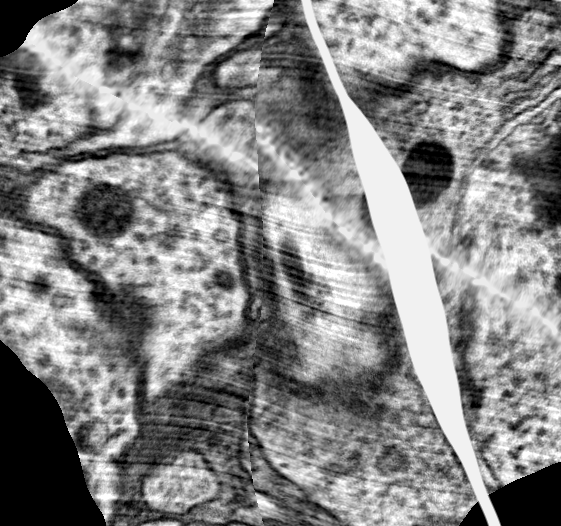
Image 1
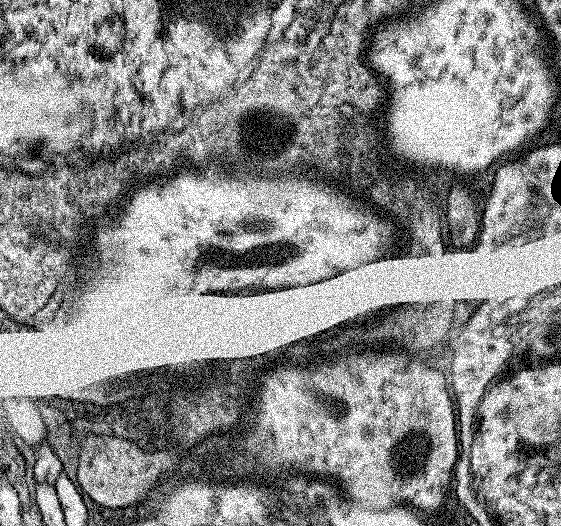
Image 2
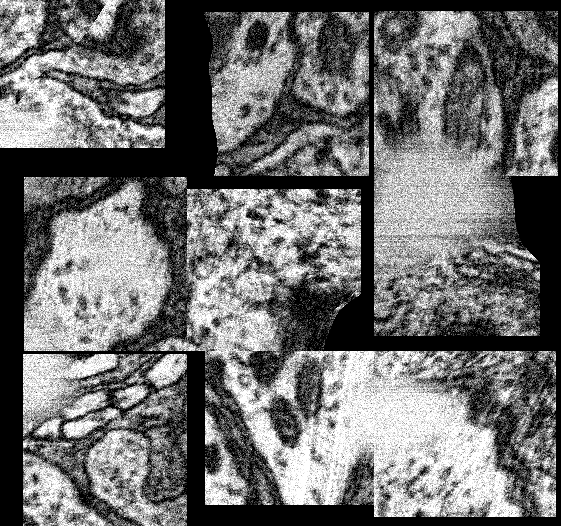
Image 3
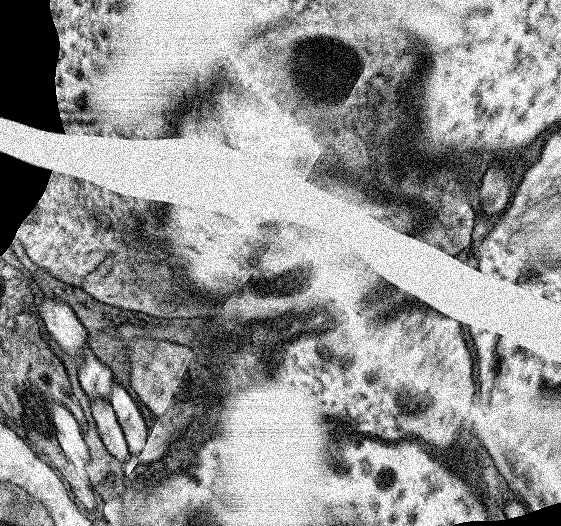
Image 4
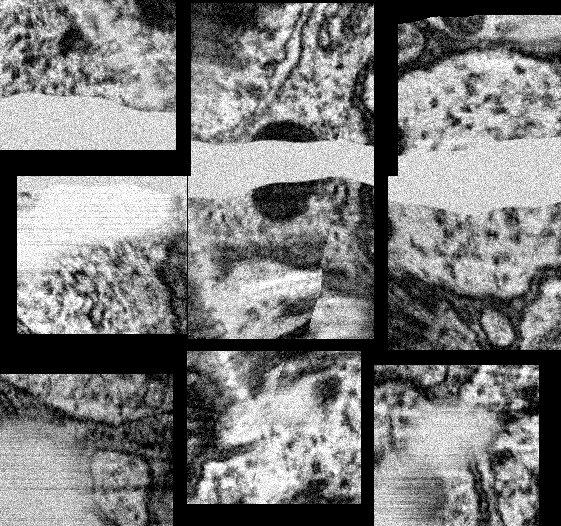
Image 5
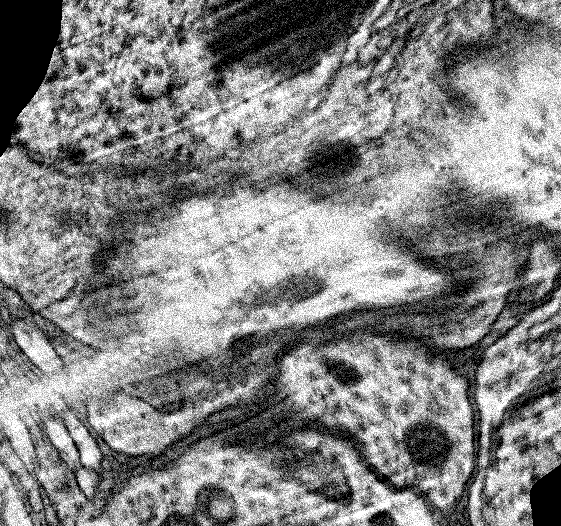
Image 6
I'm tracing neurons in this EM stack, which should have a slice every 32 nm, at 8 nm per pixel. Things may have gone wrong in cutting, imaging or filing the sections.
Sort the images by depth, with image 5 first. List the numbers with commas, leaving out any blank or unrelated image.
5, 1, 4, 2, 6, 3

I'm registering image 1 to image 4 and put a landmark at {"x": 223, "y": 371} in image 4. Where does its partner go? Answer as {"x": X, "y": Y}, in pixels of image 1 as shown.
{"x": 210, "y": 394}

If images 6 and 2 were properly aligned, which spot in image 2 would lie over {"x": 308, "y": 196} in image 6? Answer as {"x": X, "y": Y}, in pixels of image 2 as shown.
{"x": 249, "y": 171}

